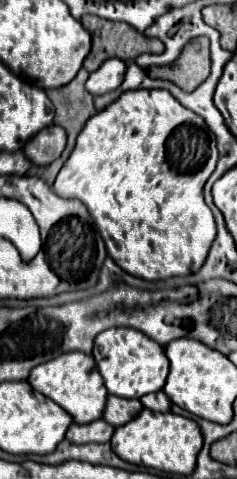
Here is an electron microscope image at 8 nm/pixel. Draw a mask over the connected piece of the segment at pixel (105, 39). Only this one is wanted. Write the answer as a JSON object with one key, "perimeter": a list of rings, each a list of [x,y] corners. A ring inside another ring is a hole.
{"perimeter":[[[83,16],[81,24],[91,32],[93,46],[87,54],[83,68],[87,72],[95,72],[107,58],[121,58],[121,60],[135,60],[139,54],[161,54],[163,42],[157,38],[147,38],[145,34],[137,32],[135,28],[123,22],[109,22],[97,16]]]}

